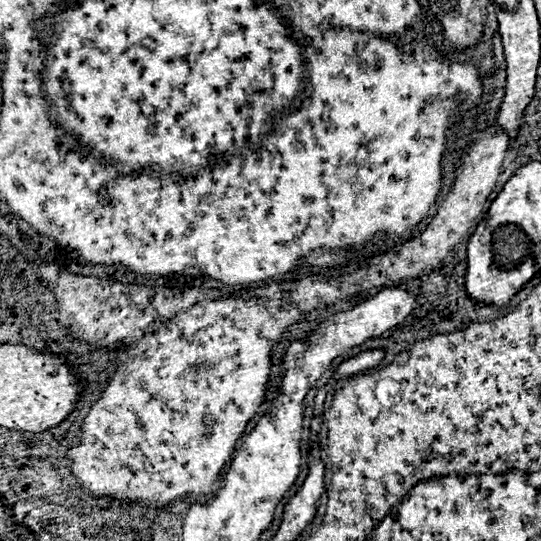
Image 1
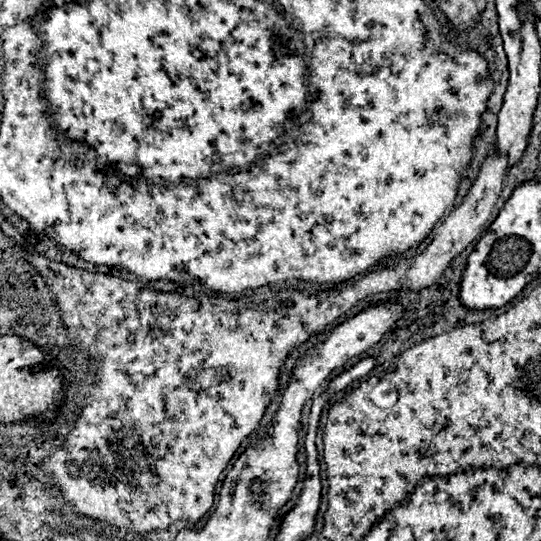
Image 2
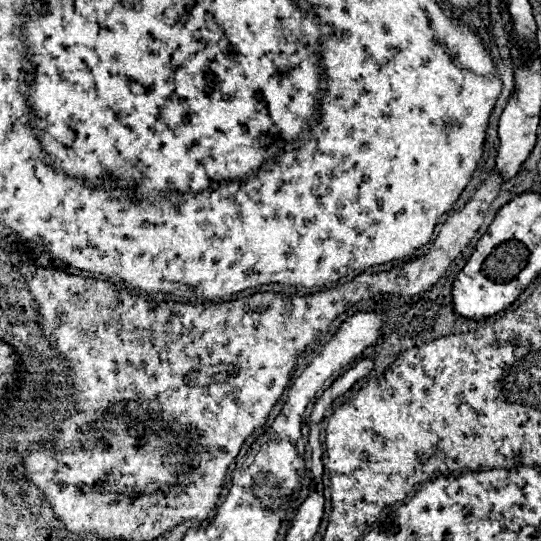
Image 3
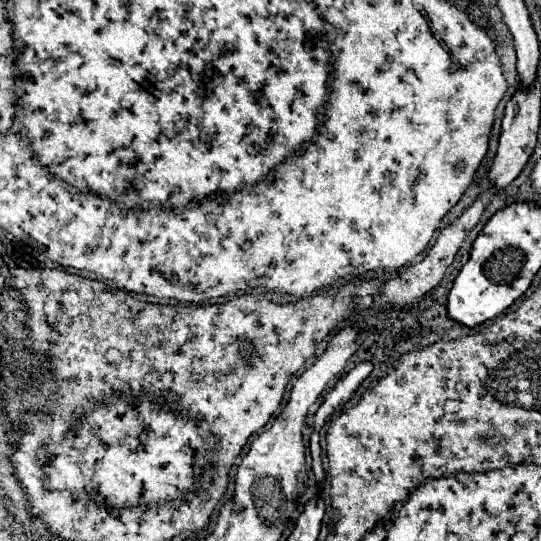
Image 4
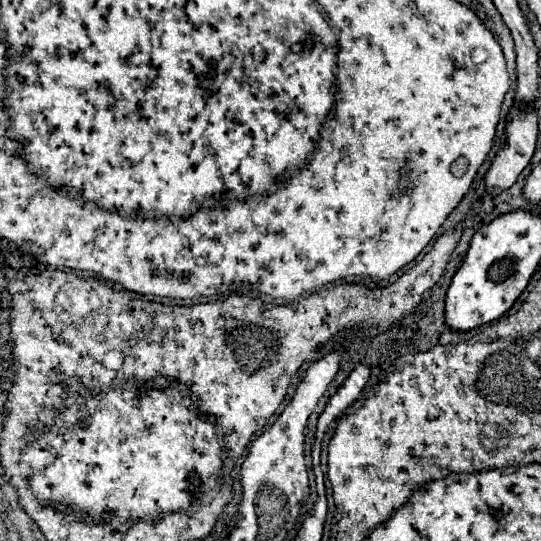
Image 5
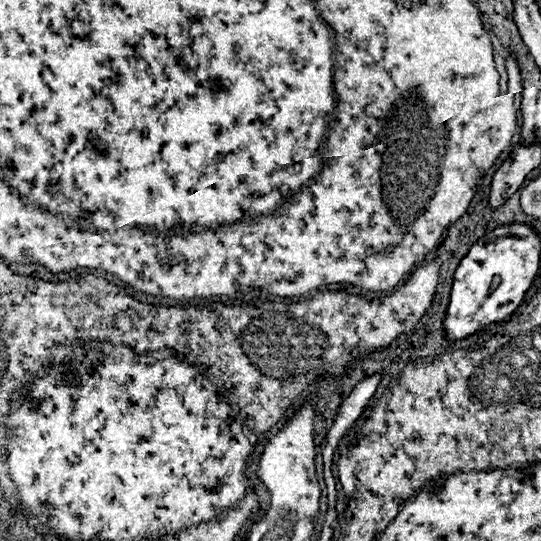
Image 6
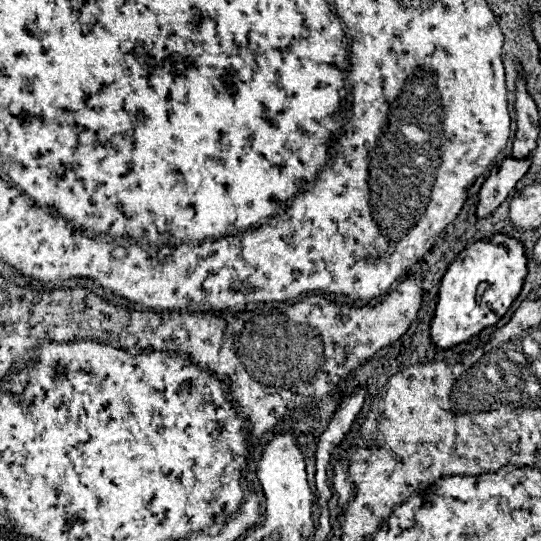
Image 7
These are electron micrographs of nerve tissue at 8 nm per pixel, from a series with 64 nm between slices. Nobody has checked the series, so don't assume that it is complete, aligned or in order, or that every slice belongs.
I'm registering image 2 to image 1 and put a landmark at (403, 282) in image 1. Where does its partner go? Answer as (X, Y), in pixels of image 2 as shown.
(404, 285)

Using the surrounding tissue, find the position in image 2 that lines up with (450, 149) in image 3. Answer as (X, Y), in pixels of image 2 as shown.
(448, 149)

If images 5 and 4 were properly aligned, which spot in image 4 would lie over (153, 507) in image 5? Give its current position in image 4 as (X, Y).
(153, 507)

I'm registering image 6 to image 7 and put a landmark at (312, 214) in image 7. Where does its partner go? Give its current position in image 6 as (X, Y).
(321, 211)

